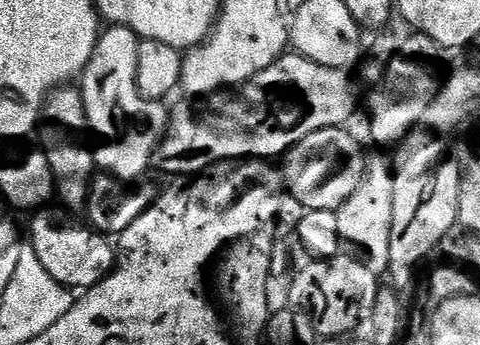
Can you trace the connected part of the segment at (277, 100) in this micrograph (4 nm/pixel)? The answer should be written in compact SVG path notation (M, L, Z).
M290 51L282 54L268 68L258 72L239 90L239 97L224 104L218 111L206 115L194 114L190 105L178 105L168 113L168 124L162 141L154 153L153 164L166 173L193 175L221 161L241 159L271 160L281 158L296 143L314 131L343 128L354 115L358 105L358 87L347 69L328 68L302 54Z

